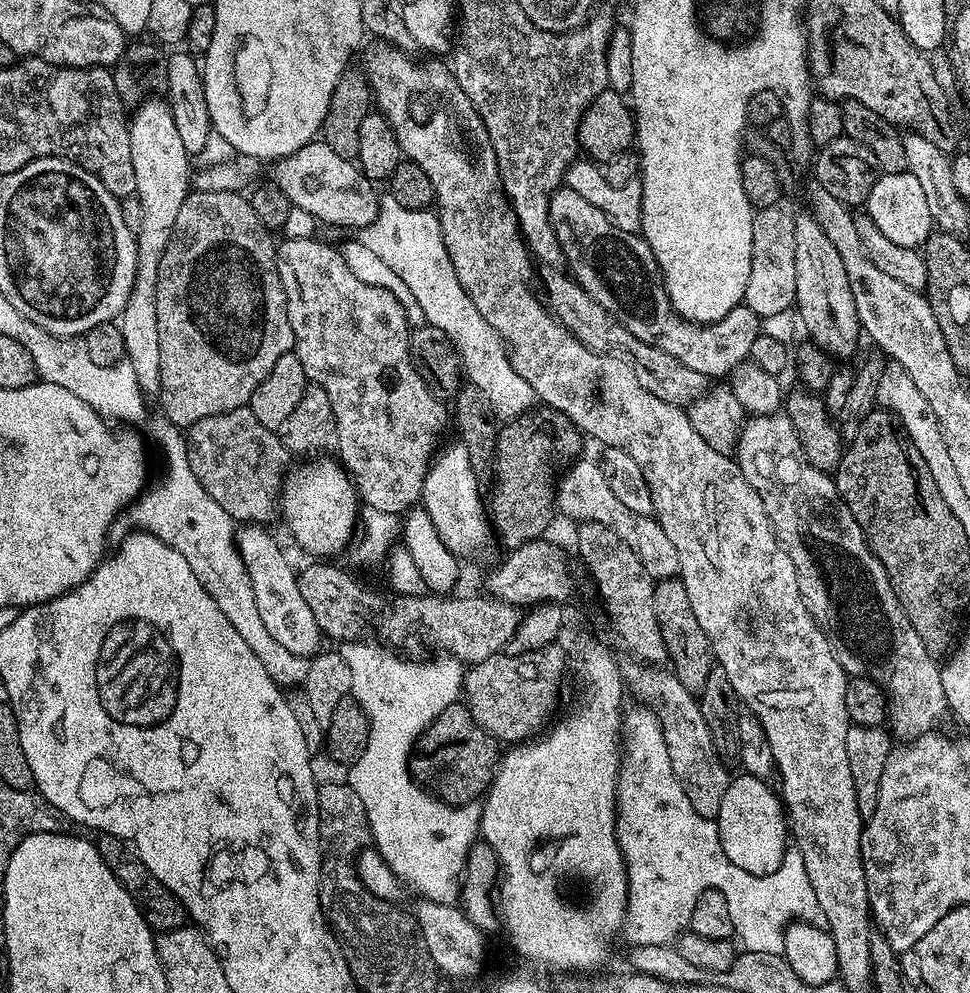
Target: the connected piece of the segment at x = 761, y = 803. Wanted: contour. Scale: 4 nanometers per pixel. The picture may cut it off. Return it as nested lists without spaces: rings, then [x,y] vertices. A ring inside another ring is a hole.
[[[739,775],[729,779],[726,794],[722,794],[722,806],[715,818],[720,845],[734,866],[746,870],[752,876],[769,876],[778,870],[778,866],[782,866],[784,854],[790,847],[786,808],[777,789],[775,792],[767,779]]]

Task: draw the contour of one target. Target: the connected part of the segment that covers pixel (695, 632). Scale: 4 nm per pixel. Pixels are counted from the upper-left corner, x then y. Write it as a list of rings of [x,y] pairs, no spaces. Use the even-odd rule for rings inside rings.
[[[660,578],[655,581],[655,585],[654,614],[660,623],[662,642],[668,651],[667,663],[678,682],[682,682],[688,692],[699,694],[704,691],[706,678],[710,678],[710,670],[714,667],[710,638],[706,638],[706,630],[702,630],[702,626],[698,626],[698,618],[694,618],[690,594],[686,594],[683,580]]]

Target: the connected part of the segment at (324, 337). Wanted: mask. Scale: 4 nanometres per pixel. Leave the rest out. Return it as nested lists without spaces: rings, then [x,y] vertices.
[[[320,238],[281,239],[276,261],[288,303],[290,326],[296,335],[294,351],[309,381],[321,384],[334,406],[339,461],[352,477],[359,499],[367,507],[407,513],[424,495],[424,480],[437,455],[436,443],[444,428],[440,415],[446,404],[432,393],[412,355],[412,332],[402,302],[398,302],[390,290],[358,279],[354,270],[346,266],[343,251],[323,244]]]

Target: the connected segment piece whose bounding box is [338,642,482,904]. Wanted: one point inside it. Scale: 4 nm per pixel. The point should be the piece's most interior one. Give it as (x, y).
(425, 841)

